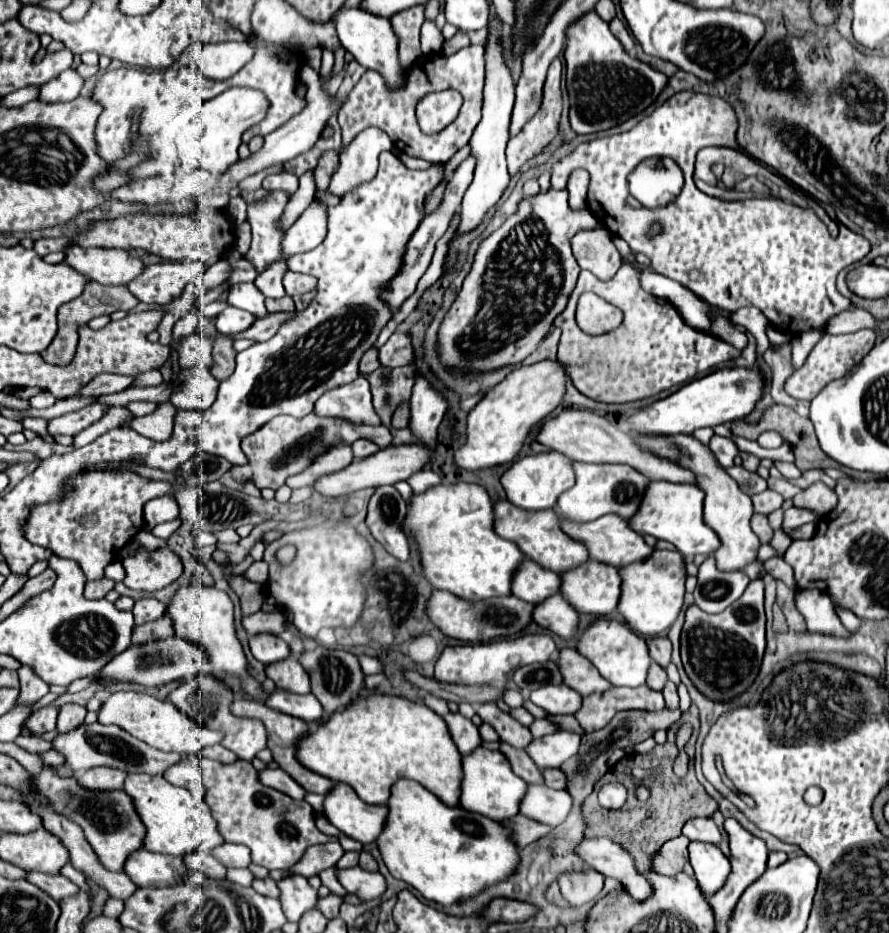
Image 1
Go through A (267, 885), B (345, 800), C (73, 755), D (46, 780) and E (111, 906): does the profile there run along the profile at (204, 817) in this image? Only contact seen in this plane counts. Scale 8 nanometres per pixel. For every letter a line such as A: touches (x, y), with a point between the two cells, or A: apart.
A: apart
B: apart
C: touches (146, 774)
D: touches (136, 814)
E: apart

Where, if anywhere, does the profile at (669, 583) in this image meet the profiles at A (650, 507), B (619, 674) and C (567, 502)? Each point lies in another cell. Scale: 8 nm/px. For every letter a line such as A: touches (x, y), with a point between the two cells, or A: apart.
A: touches (681, 554)
B: touches (631, 628)
C: apart

